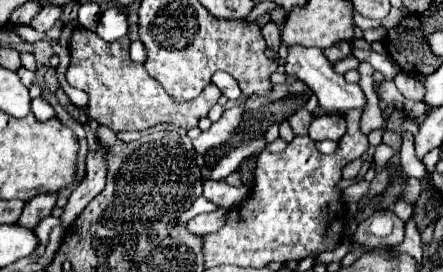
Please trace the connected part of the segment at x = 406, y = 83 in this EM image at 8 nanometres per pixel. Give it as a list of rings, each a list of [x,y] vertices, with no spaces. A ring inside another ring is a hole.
[[[400,71],[400,73],[394,77],[394,83],[396,83],[396,89],[398,89],[406,99],[412,99],[412,101],[422,101],[422,99],[424,99],[424,85],[422,85],[414,75]]]

